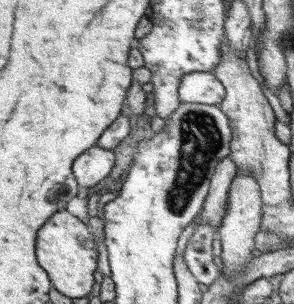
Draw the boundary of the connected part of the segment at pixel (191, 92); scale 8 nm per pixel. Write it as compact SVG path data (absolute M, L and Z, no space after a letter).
M195 72L183 78L181 102L222 106L228 95L226 86L217 75Z

